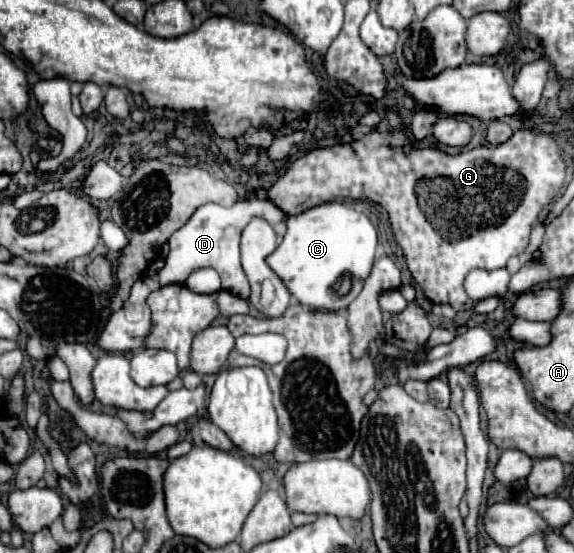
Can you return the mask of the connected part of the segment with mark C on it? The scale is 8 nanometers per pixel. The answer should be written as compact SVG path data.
M335 201L323 203L287 219L283 243L267 257L267 265L279 275L299 303L319 311L335 311L347 307L363 289L363 281L369 277L375 261L377 241L377 229L365 213Z

